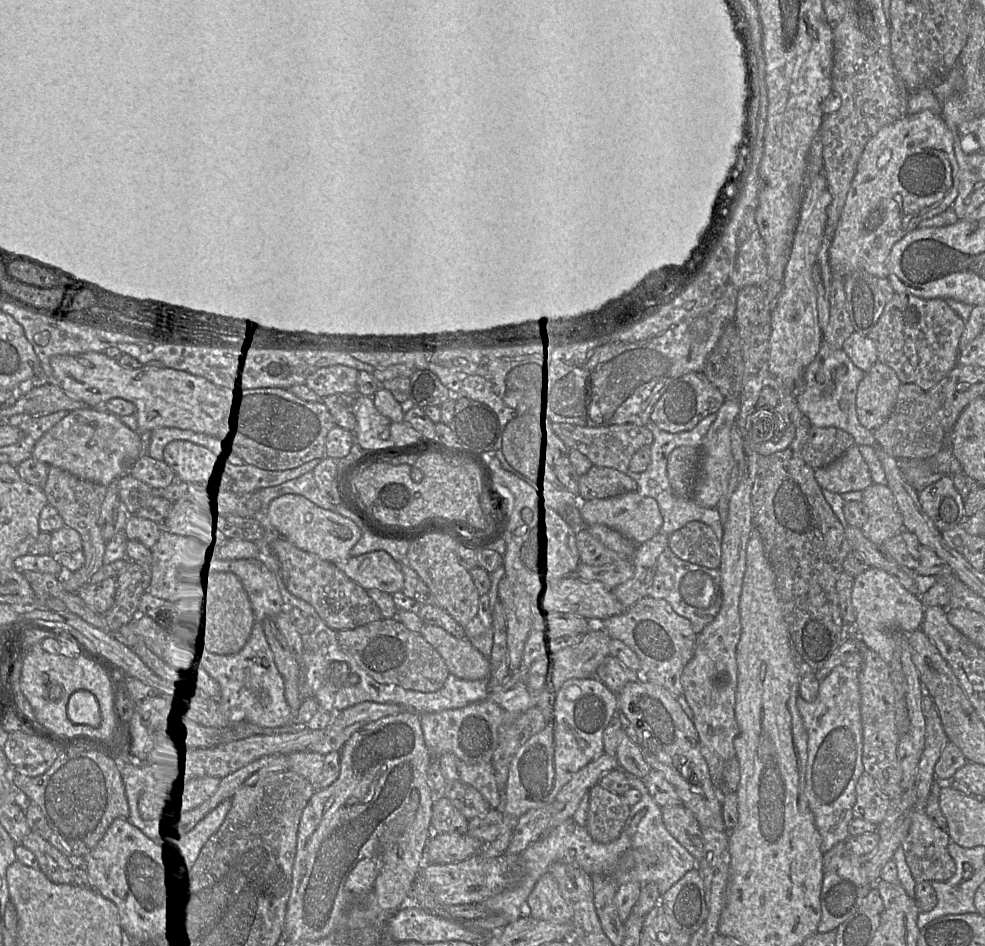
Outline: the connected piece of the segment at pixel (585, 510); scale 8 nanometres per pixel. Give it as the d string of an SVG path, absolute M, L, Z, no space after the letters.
M639 491L620 496L585 500L581 504L582 518L590 525L601 524L615 529L637 545L645 543L661 532L664 517L656 498L641 495Z

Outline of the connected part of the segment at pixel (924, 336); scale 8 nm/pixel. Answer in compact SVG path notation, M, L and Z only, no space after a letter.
M895 293L867 336L875 342L878 360L891 367L902 384L914 383L927 392L957 365L965 324L945 299Z

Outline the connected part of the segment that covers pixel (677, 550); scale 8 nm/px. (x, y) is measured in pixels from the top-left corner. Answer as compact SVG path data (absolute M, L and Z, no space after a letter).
M703 522L687 523L669 537L669 548L681 560L710 569L721 566L721 541Z

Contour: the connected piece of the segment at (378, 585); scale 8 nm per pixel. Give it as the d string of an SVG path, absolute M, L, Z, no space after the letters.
M385 551L351 556L345 563L335 565L365 590L378 589L391 595L402 591L403 572L395 559Z

